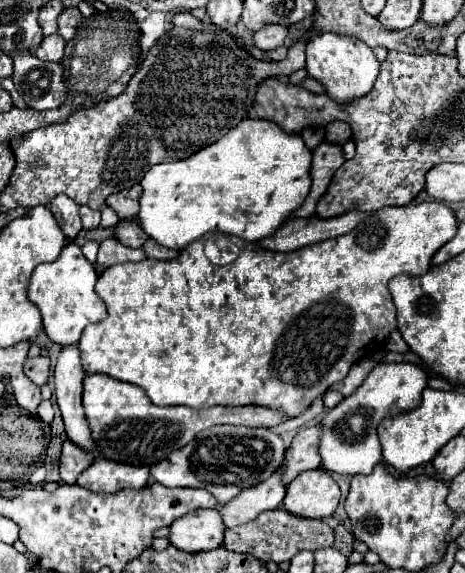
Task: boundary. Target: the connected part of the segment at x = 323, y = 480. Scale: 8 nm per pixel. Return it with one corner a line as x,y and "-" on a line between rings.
306,470
288,484
282,508
304,518
328,518
340,500
340,488
328,470

